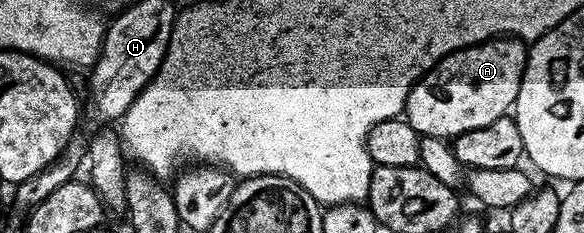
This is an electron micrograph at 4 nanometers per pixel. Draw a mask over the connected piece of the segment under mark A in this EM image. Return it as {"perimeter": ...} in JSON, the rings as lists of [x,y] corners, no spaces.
{"perimeter":[[[518,38],[486,40],[484,44],[474,44],[471,48],[450,52],[441,62],[424,72],[423,77],[409,90],[409,98],[403,107],[405,119],[420,136],[432,136],[448,142],[469,130],[481,130],[481,126],[497,122],[497,118],[508,115],[515,107],[528,55],[528,45]]]}

